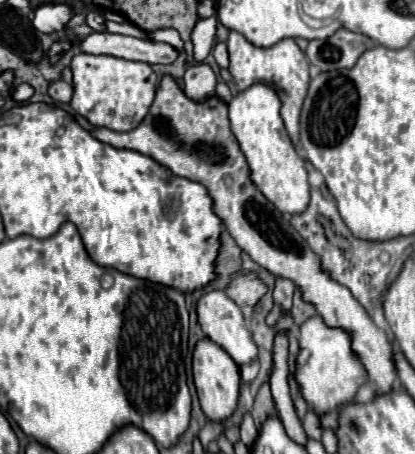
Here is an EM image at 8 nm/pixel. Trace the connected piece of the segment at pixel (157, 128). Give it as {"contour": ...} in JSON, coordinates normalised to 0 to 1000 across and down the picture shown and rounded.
{"contour":[[[400,165],[386,178],[357,253],[328,284],[284,293],[241,280],[227,284],[222,297],[270,324],[337,333],[342,341],[357,341],[386,363],[405,368],[419,385],[487,403],[501,416],[516,469],[535,482],[573,544],[655,606],[704,615],[733,645],[733,659],[761,672],[766,694],[795,720],[824,720],[848,738],[848,769],[872,791],[892,839],[906,848],[906,866],[935,866],[945,857],[954,835],[945,751],[896,711],[877,676],[848,659],[848,645],[829,628],[790,615],[790,606],[771,597],[771,579],[761,579],[761,562],[752,562],[742,535],[723,526],[718,509],[684,487],[684,474],[612,412],[602,399],[598,359],[554,289],[549,231],[540,222],[506,214],[492,227],[472,227],[443,209],[410,165]]]}

